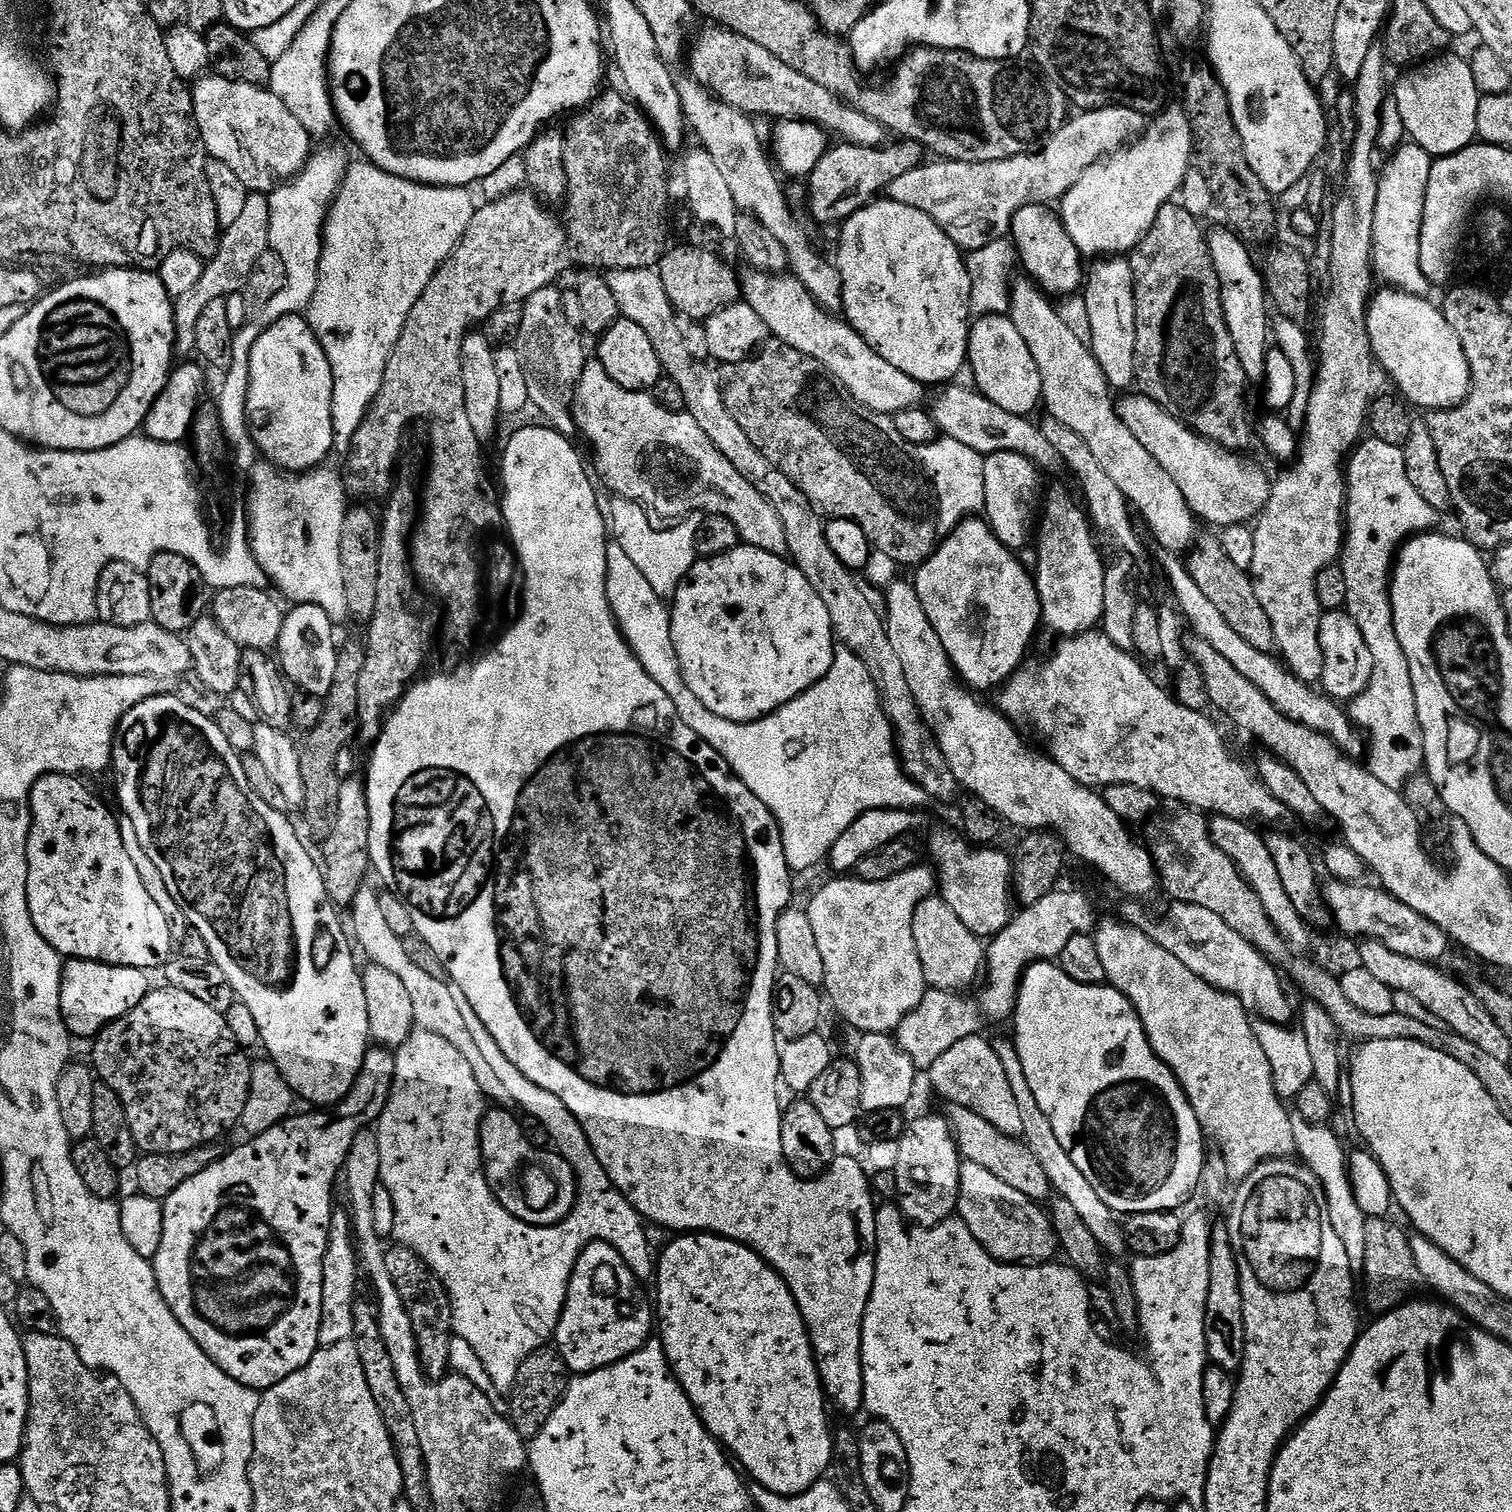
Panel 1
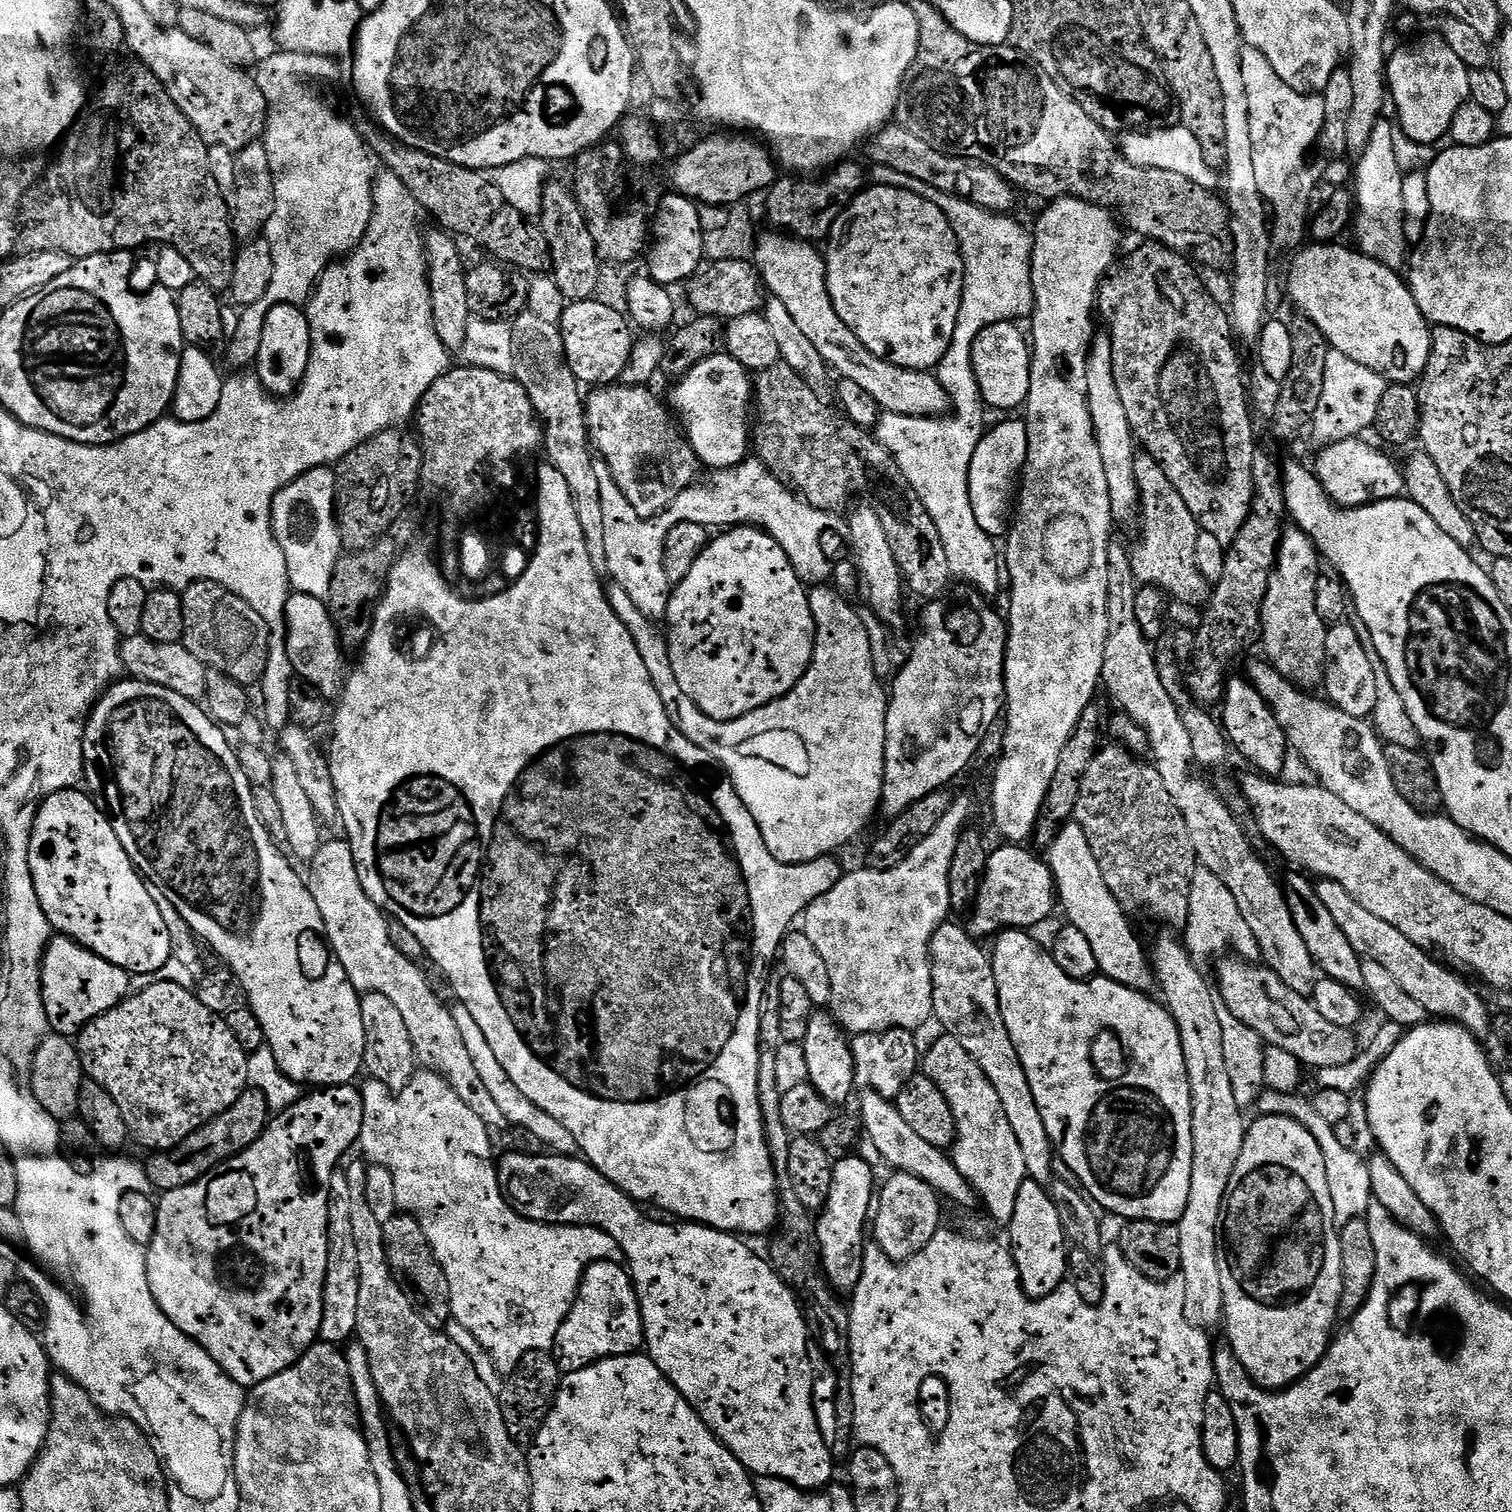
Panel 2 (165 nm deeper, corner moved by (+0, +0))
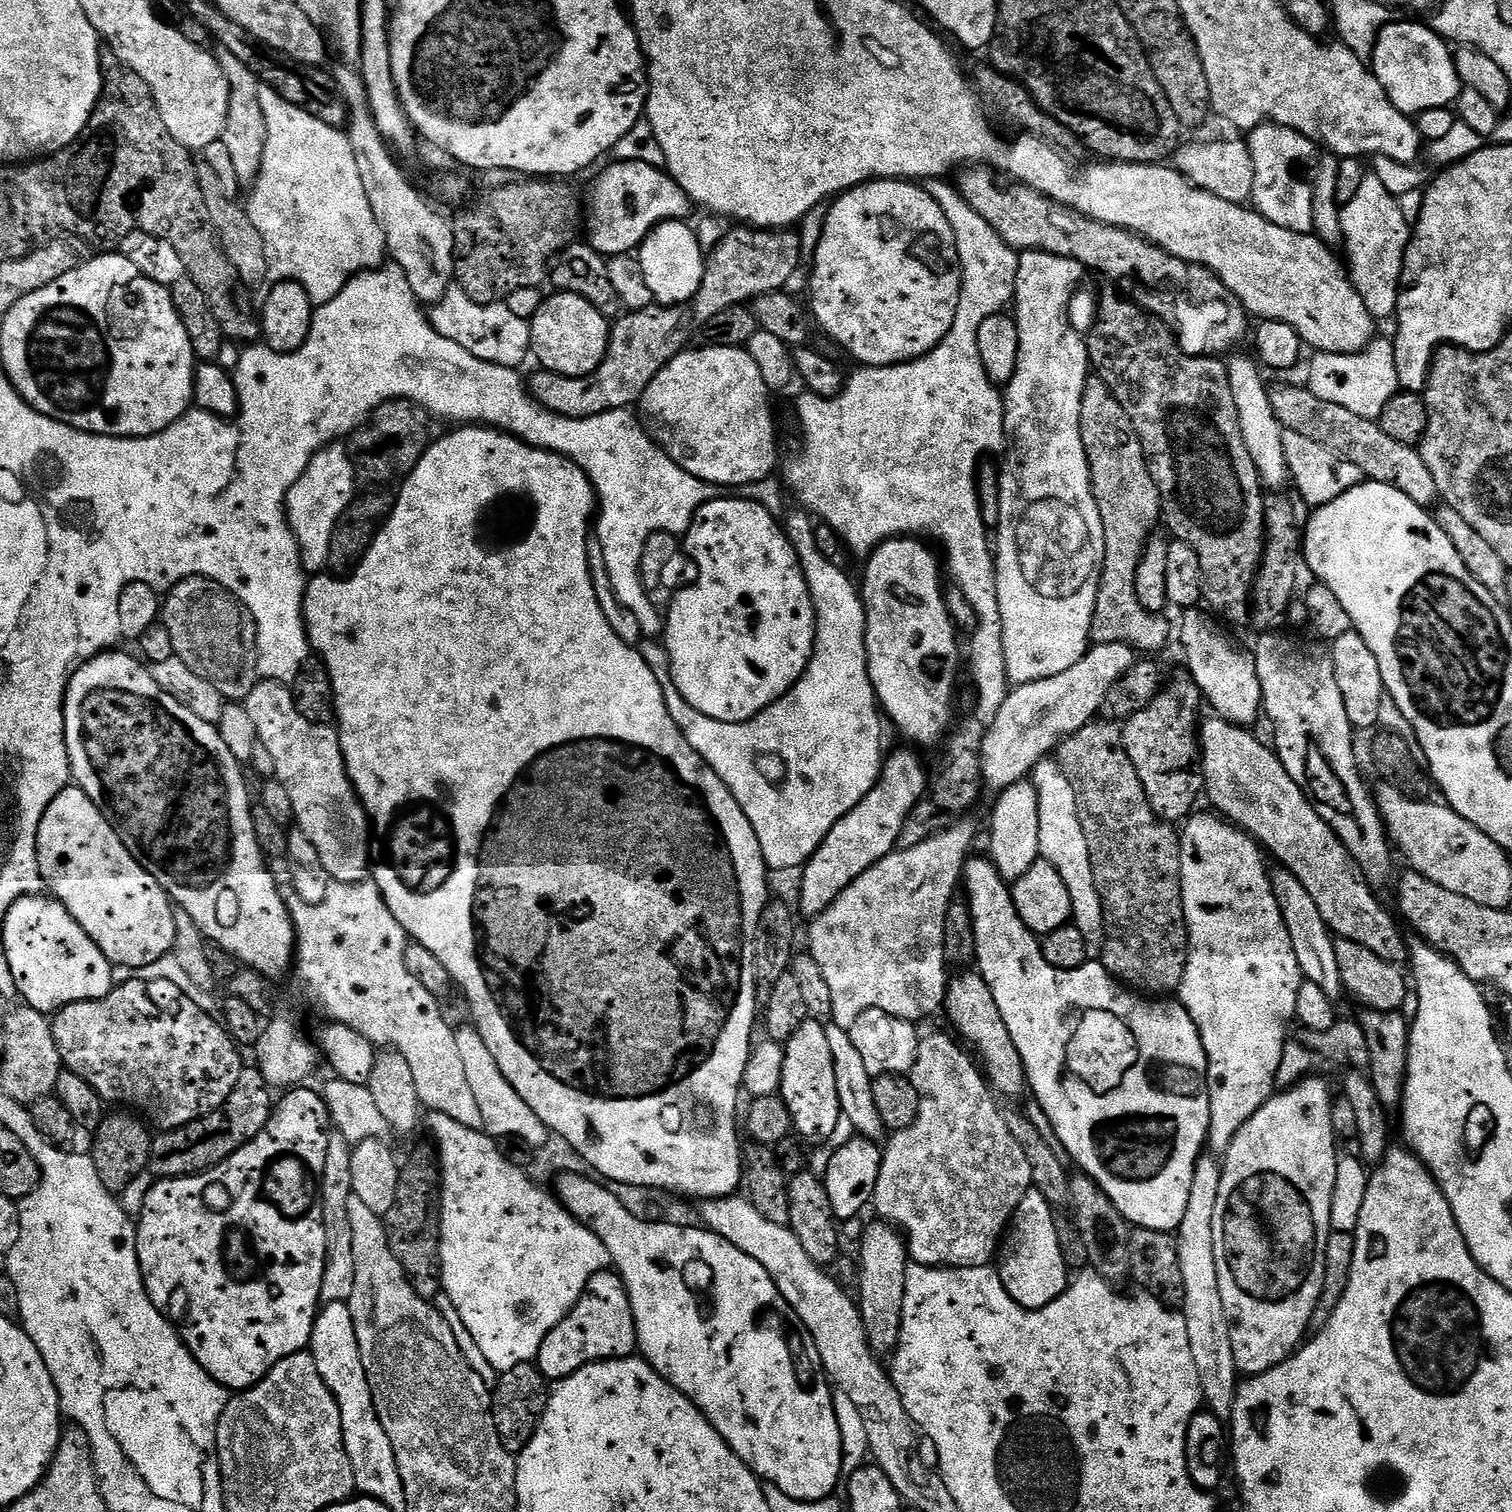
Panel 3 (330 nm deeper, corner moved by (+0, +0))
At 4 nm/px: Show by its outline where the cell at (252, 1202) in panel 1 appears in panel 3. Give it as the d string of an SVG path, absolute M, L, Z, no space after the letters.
M297 1086L285 1091L272 1109L272 1117L256 1137L242 1150L235 1152L228 1160L223 1160L217 1168L209 1168L199 1176L180 1176L177 1180L157 1179L146 1194L144 1209L136 1224L136 1253L140 1263L140 1273L144 1276L144 1288L154 1306L164 1313L176 1325L180 1338L192 1351L192 1356L209 1374L224 1388L229 1390L247 1390L262 1378L278 1362L296 1352L303 1352L312 1340L312 1327L316 1324L318 1309L322 1301L322 1274L326 1266L328 1251L326 1250L326 1226L324 1211L320 1201L320 1182L326 1166L326 1150L328 1149L329 1133L324 1132L326 1124L326 1105L324 1097L309 1086Z

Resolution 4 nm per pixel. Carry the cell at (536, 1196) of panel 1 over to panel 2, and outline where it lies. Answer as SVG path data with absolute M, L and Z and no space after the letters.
M508 1152L504 1157L502 1155L499 1157L498 1171L500 1174L500 1189L503 1190L504 1196L508 1199L508 1203L515 1208L518 1215L524 1216L526 1219L533 1220L539 1224L571 1224L573 1226L597 1228L606 1234L610 1234L610 1238L614 1238L614 1242L618 1242L618 1246L624 1252L624 1260L626 1261L626 1267L632 1277L632 1285L636 1287L636 1297L640 1303L640 1313L642 1314L642 1322L644 1323L644 1348L646 1349L646 1354L656 1363L658 1370L662 1370L662 1374L666 1374L666 1378L679 1390L682 1394L682 1398L686 1398L686 1402L690 1402L690 1406L700 1415L704 1425L706 1425L706 1427L710 1429L710 1431L713 1432L729 1450L731 1450L734 1454L734 1458L738 1458L740 1465L748 1469L749 1473L751 1473L753 1477L769 1476L770 1478L778 1478L779 1480L790 1482L795 1486L795 1488L803 1488L805 1490L823 1490L829 1487L829 1485L833 1483L832 1464L834 1465L834 1457L829 1441L827 1439L824 1441L824 1432L820 1429L819 1418L816 1417L816 1404L812 1401L812 1395L816 1392L816 1380L812 1377L812 1360L808 1357L808 1336L810 1337L808 1321L804 1319L804 1309L796 1293L793 1292L792 1289L789 1288L788 1283L786 1283L786 1281L784 1281L784 1279L774 1271L771 1263L769 1263L761 1253L760 1257L758 1253L751 1252L751 1250L743 1244L745 1241L741 1239L739 1235L730 1232L719 1232L717 1228L710 1228L706 1224L693 1224L691 1222L668 1222L672 1224L663 1224L660 1220L651 1220L650 1217L644 1216L645 1209L638 1206L637 1201L624 1193L618 1186L614 1186L614 1182L610 1182L606 1179L593 1164L588 1163L588 1161L583 1158L577 1158L576 1156L561 1156L559 1154L544 1155L548 1156L531 1156L528 1152Z

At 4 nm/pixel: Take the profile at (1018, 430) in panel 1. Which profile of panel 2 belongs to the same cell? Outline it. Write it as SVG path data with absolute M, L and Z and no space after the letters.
M768 230L756 241L754 263L760 271L765 289L786 306L794 322L806 338L822 354L829 369L837 377L844 377L862 386L874 398L874 402L885 413L893 416L943 417L949 411L949 396L942 382L931 371L919 372L902 366L894 366L866 350L862 342L838 318L834 302L830 302L830 290L826 282L825 253L815 243L801 240L780 230Z

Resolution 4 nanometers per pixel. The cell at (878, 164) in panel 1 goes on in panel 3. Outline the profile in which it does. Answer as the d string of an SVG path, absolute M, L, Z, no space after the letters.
M751 226L733 228L736 228L733 232L725 231L720 244L707 257L702 286L698 286L698 294L694 294L692 300L687 304L651 306L621 315L611 325L608 349L598 370L588 376L558 376L554 372L536 370L532 380L530 376L534 399L542 407L566 418L590 418L619 408L631 409L648 383L678 353L689 347L688 339L693 339L702 324L727 308L747 305L762 294L787 289L788 279L800 264L801 237L792 230L761 230Z

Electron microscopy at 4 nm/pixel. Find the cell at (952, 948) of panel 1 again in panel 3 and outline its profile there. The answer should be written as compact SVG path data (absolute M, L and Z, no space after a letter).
M977 971L956 975L949 981L945 996L944 1014L947 1014L957 1032L976 1048L985 1079L992 1090L1001 1097L1016 1098L1027 1091L1027 1076L1021 1055L1018 1054L1010 1032L1002 1021L990 988Z

